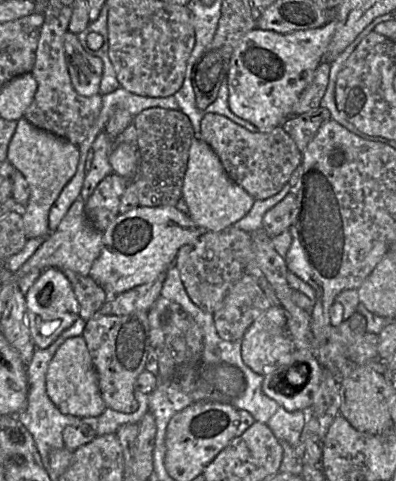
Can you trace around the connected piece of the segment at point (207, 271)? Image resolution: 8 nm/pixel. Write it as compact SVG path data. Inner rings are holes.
M232 226L220 232L206 231L184 245L178 251L173 265L179 270L182 283L193 303L203 311L214 314L230 289L245 273L246 265L252 258L250 233Z

